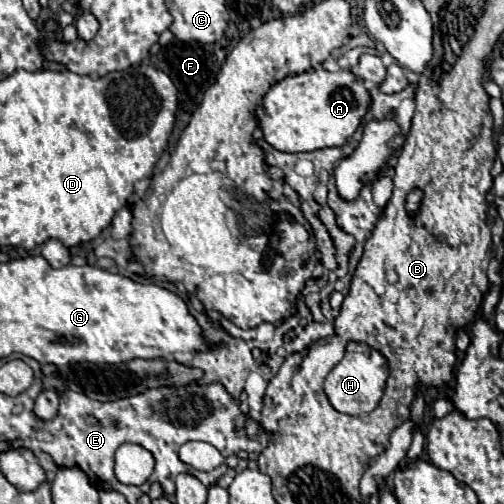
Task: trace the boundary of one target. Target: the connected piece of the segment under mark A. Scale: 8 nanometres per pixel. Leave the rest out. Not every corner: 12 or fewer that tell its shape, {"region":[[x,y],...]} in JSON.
{"region":[[351,71],[273,83],[255,109],[285,153],[343,145],[371,97]]}

